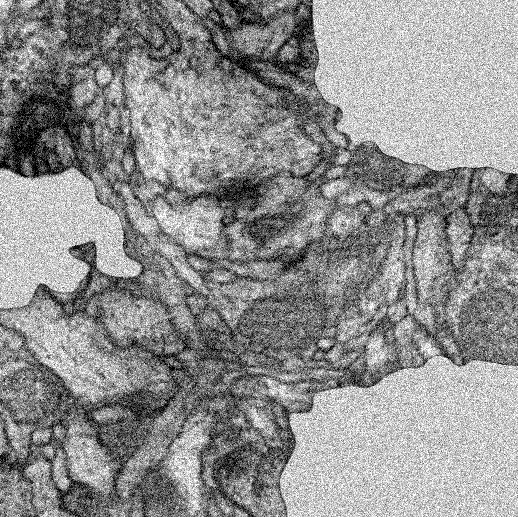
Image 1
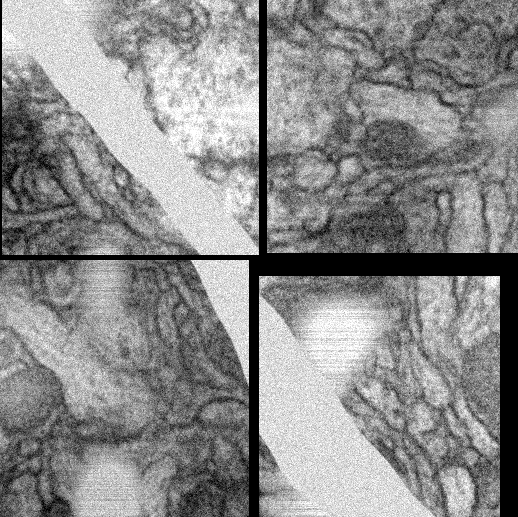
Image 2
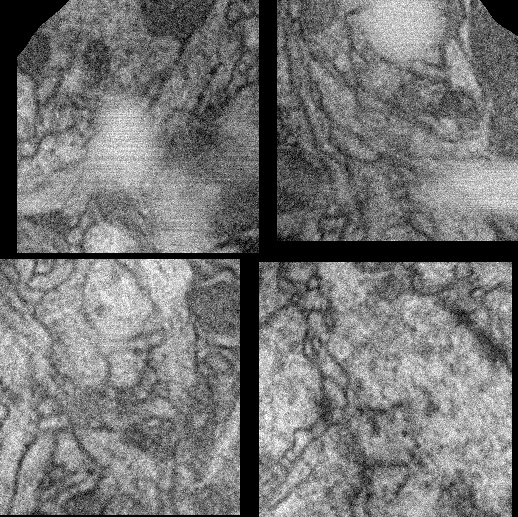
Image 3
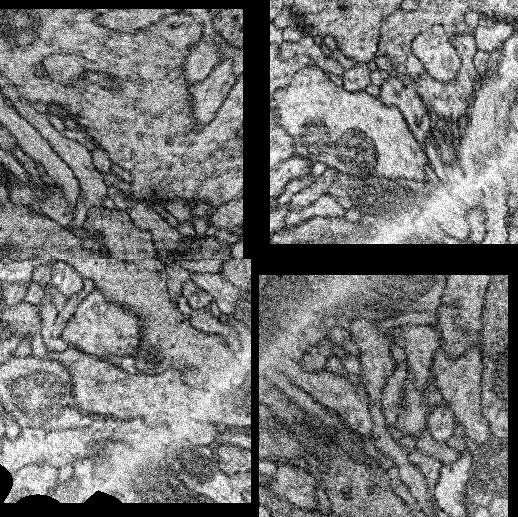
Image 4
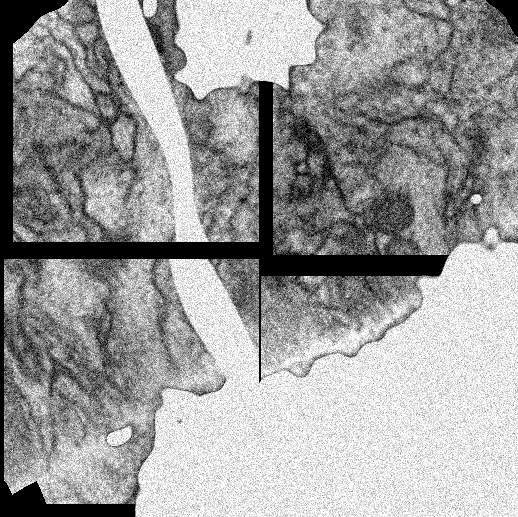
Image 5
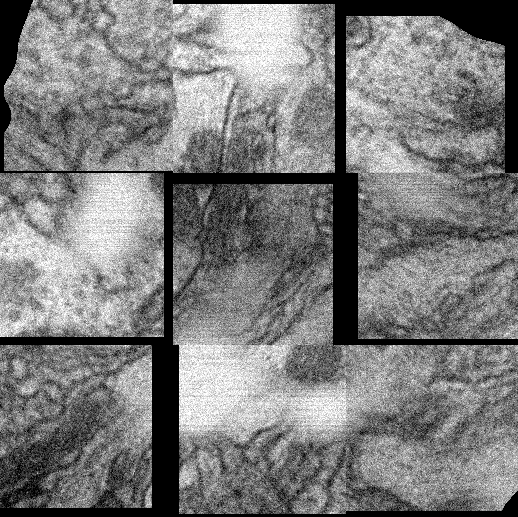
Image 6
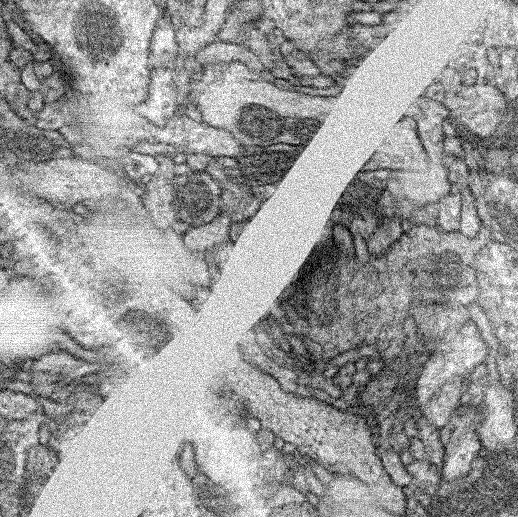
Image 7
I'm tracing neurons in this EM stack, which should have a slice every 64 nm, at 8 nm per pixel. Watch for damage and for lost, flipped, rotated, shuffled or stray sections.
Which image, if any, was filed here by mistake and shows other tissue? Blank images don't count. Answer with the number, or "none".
none

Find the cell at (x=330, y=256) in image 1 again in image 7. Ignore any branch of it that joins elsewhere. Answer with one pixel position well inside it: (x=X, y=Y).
(x=435, y=265)

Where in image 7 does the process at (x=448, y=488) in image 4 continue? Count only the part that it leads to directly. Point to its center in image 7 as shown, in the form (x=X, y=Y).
(x=460, y=433)

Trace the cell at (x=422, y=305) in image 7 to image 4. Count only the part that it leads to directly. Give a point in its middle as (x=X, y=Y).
(x=420, y=340)

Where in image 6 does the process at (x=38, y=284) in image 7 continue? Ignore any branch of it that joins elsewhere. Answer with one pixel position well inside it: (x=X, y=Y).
(x=211, y=468)

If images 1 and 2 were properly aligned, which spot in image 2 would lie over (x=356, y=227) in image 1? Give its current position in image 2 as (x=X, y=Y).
(x=379, y=206)

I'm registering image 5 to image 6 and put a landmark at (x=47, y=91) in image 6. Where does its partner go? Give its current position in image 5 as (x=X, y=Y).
(x=511, y=145)

